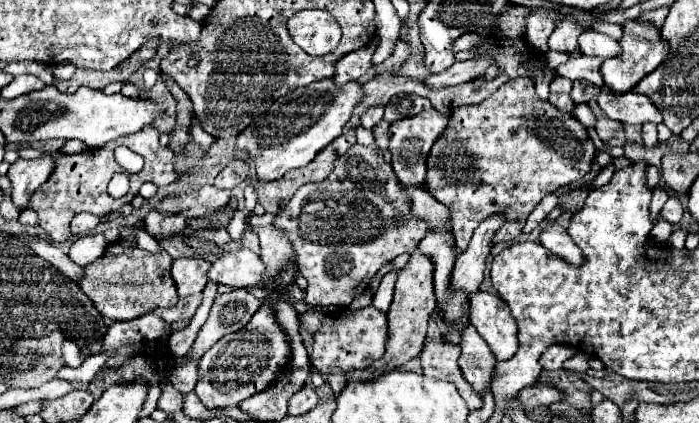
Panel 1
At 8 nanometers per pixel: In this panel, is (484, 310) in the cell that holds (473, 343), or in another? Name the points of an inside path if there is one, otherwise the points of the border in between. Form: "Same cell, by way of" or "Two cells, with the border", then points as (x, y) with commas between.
Two cells, with the border (469, 324), (474, 325), (478, 335), (481, 335), (487, 346), (490, 347), (490, 351), (494, 354), (497, 362)

